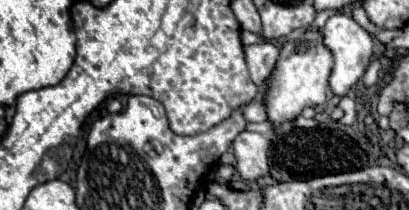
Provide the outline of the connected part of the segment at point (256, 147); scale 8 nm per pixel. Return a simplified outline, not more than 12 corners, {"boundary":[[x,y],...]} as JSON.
{"boundary":[[242,131],[234,143],[236,169],[254,183],[270,171],[270,139]]}

